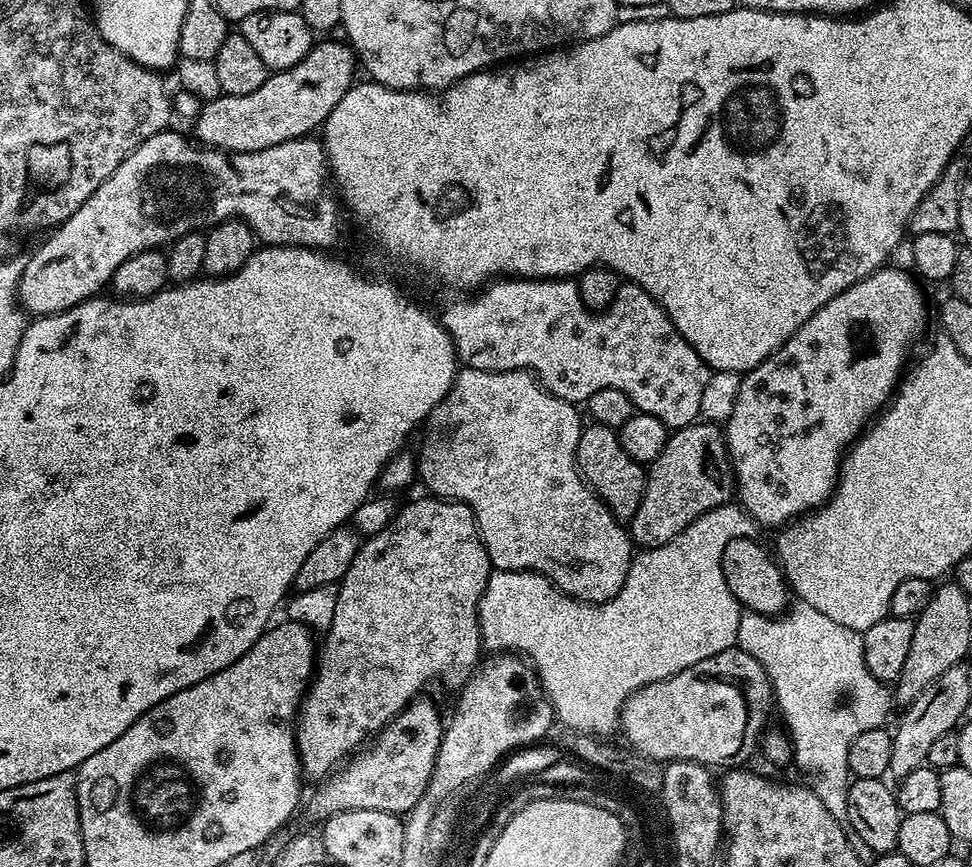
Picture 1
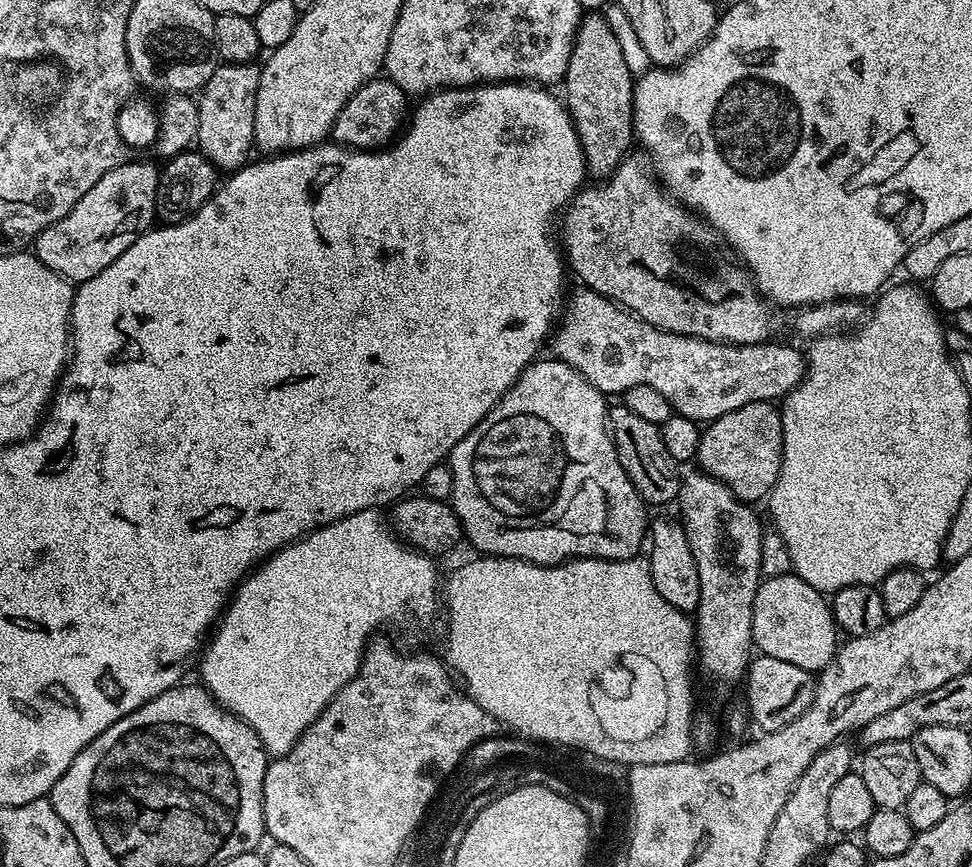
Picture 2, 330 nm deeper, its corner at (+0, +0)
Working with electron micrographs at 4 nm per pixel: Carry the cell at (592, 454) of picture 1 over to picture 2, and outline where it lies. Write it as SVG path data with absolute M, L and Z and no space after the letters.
M623 406L613 407L608 413L608 422L612 441L618 454L618 462L622 462L622 470L630 478L634 490L643 498L645 505L668 504L680 495L681 465L670 458L666 446L662 442L660 426L654 422L645 422Z

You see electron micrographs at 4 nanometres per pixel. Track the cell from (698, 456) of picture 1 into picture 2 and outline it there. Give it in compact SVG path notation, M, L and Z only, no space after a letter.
M759 400L730 410L701 431L695 463L699 471L718 478L739 500L763 501L769 495L782 466L784 439L782 418L775 403Z

